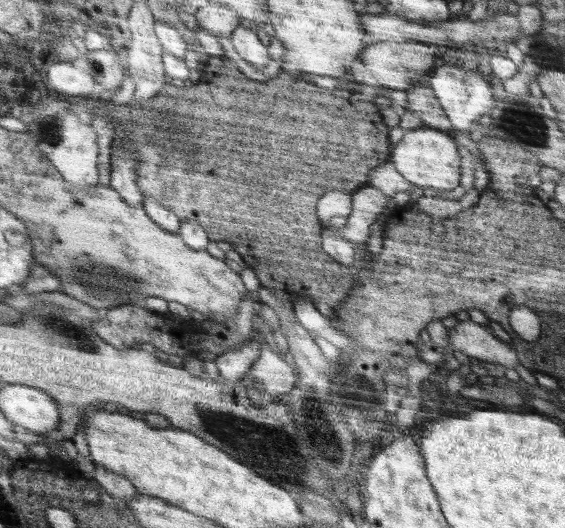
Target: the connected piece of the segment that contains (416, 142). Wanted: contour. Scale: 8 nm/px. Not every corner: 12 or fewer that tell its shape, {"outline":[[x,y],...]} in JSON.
{"outline":[[435,128],[406,130],[394,168],[418,188],[460,184],[457,142]]}

